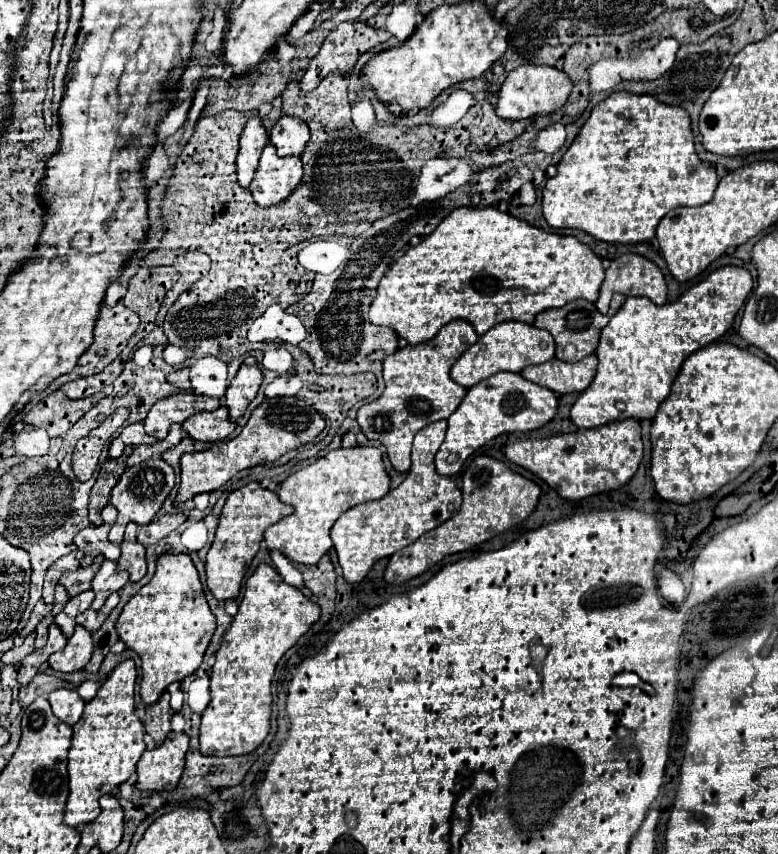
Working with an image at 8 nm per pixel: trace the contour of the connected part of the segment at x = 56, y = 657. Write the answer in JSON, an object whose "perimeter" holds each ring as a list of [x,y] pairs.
{"perimeter":[[[83,626],[75,628],[75,634],[67,640],[67,646],[49,656],[49,666],[57,672],[75,672],[83,670],[93,654],[93,640],[91,632]]]}

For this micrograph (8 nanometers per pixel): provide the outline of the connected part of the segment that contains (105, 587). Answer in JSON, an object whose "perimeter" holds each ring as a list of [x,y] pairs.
{"perimeter":[[[103,562],[99,572],[93,578],[93,592],[95,592],[95,600],[91,604],[93,610],[99,610],[103,606],[103,602],[113,594],[119,592],[125,584],[129,582],[129,574],[127,572],[119,572],[115,562]]]}

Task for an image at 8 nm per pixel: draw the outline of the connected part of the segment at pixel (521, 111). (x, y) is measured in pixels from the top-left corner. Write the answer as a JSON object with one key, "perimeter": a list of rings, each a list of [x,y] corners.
{"perimeter":[[[519,66],[513,72],[507,74],[507,80],[503,82],[499,90],[499,102],[497,102],[497,116],[505,120],[525,120],[531,116],[545,116],[557,112],[569,98],[573,90],[571,78],[549,66]]]}

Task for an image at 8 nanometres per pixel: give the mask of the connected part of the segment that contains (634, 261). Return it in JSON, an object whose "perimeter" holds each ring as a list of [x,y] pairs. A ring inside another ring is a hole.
{"perimeter":[[[623,254],[605,270],[601,294],[595,302],[601,314],[607,314],[611,296],[615,292],[625,296],[645,296],[657,306],[667,302],[667,284],[661,270],[639,254]]]}

